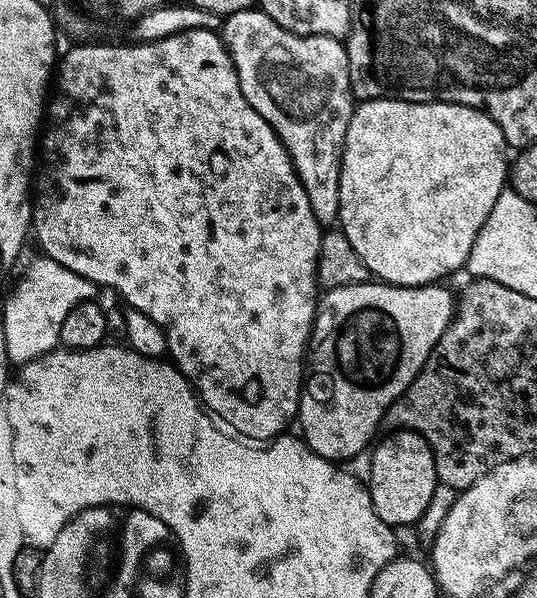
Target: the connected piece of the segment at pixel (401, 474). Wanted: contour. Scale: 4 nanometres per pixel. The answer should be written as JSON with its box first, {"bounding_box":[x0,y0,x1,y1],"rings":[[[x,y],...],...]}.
{"bounding_box":[366,428,438,528],"rings":[[[401,428],[385,435],[385,438],[381,437],[370,450],[372,463],[368,466],[366,485],[370,492],[372,507],[374,512],[378,512],[378,516],[382,516],[387,526],[412,528],[426,512],[438,483],[434,452],[428,441],[413,430]]]}

